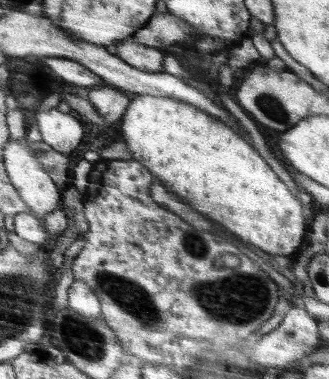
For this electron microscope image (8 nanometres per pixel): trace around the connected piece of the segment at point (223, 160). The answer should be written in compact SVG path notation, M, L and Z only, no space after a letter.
M137 95L123 117L122 128L125 141L135 158L148 169L154 169L152 173L166 183L168 191L178 195L180 201L192 209L232 231L236 237L242 237L242 242L256 245L274 257L288 257L302 245L306 225L300 201L240 135L212 119L208 113L173 97Z

